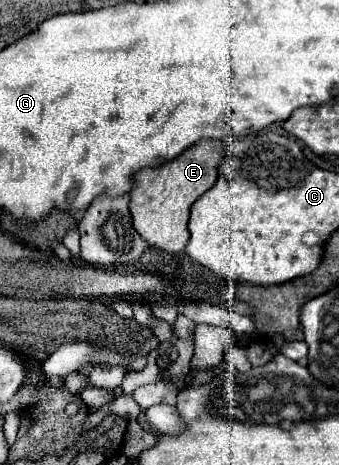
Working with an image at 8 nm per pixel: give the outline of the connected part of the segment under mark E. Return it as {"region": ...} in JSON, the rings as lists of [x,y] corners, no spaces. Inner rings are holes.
{"region":[[[203,139],[195,145],[191,145],[189,149],[185,149],[177,159],[171,159],[159,167],[147,167],[143,171],[139,171],[133,181],[135,181],[135,189],[129,193],[131,195],[131,215],[133,215],[133,225],[139,231],[139,235],[157,249],[163,249],[167,253],[181,253],[189,241],[189,229],[187,229],[187,221],[189,221],[189,209],[191,205],[213,187],[213,183],[217,181],[219,175],[219,163],[225,159],[227,155],[227,143],[225,141],[217,141],[217,139]]]}

